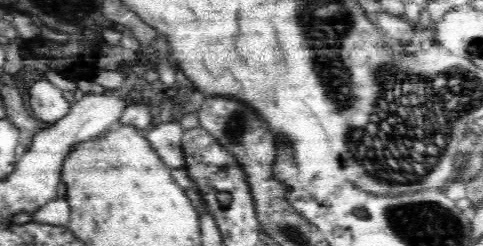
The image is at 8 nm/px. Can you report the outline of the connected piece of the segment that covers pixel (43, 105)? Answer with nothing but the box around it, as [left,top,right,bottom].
[28,78,72,123]

